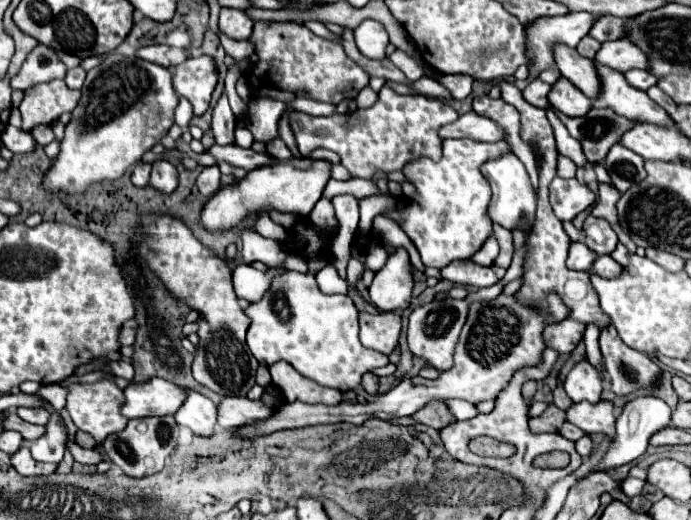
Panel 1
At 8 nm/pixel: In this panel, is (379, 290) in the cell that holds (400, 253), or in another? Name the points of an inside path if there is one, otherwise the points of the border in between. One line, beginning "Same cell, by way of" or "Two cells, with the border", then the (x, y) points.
Same cell, by way of (393, 274)

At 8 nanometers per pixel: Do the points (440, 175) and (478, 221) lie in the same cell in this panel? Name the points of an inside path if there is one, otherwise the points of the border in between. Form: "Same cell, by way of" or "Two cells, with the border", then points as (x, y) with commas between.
Same cell, by way of (445, 186)

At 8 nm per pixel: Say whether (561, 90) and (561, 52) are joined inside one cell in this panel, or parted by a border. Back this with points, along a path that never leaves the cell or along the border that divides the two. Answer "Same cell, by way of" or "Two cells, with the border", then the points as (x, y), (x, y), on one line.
Two cells, with the border (561, 76), (569, 79), (571, 84), (575, 85), (575, 88), (580, 89), (586, 97), (593, 100)

